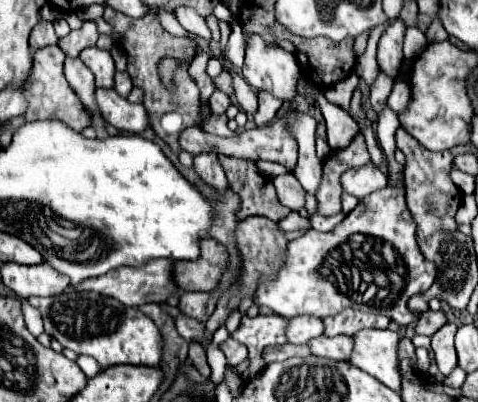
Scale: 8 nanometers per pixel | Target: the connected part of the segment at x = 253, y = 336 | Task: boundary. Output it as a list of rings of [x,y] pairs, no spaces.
[[[244,315],[240,321],[240,327],[232,335],[236,341],[244,343],[250,351],[250,363],[248,369],[242,373],[244,381],[252,381],[266,369],[266,361],[262,361],[262,351],[268,345],[284,345],[286,339],[286,325],[288,321],[278,315],[258,315],[248,317]]]

